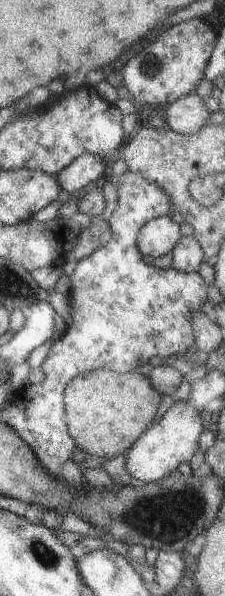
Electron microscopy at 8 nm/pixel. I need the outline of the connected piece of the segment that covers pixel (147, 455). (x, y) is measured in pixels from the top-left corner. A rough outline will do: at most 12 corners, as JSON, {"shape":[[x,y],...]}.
{"shape":[[174,399],[126,451],[125,471],[149,484],[189,464],[201,414]]}

